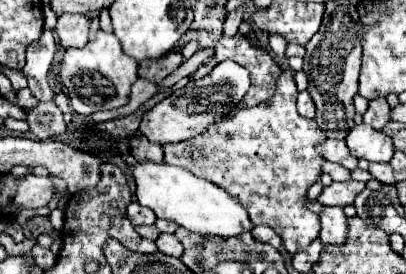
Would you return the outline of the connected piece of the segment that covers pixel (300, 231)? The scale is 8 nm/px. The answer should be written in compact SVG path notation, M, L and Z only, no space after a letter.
M288 66L282 70L282 76L276 80L276 92L270 104L238 108L232 114L226 114L214 126L208 126L204 134L192 140L162 146L166 164L182 166L192 174L196 174L198 178L206 178L218 184L220 188L224 188L228 194L236 196L246 206L252 224L270 226L282 238L284 248L290 256L306 248L320 234L320 218L306 208L306 192L320 178L322 164L324 164L324 158L316 152L314 146L326 140L326 134L318 128L316 120L304 118L296 112L296 96L298 96L298 90L294 82L294 70Z

